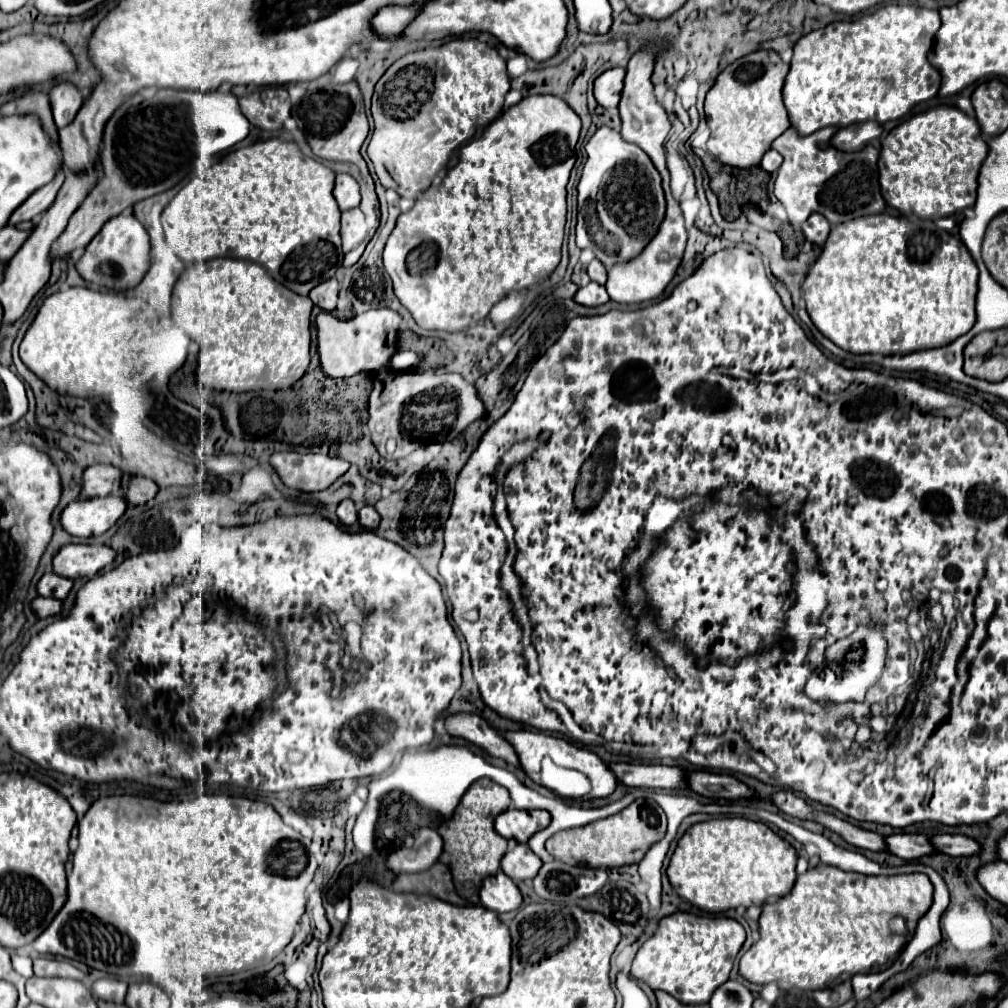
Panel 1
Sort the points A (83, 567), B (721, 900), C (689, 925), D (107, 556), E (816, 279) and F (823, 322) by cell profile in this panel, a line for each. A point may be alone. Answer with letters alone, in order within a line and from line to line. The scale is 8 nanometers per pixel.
A D
B
C
E F

